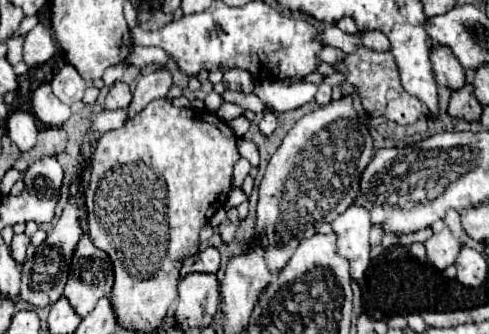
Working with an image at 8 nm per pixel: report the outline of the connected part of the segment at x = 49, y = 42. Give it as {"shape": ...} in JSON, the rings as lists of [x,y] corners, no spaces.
{"shape":[[[37,24],[23,42],[23,62],[33,68],[37,64],[47,62],[55,54],[55,40],[51,28],[45,24]]]}

